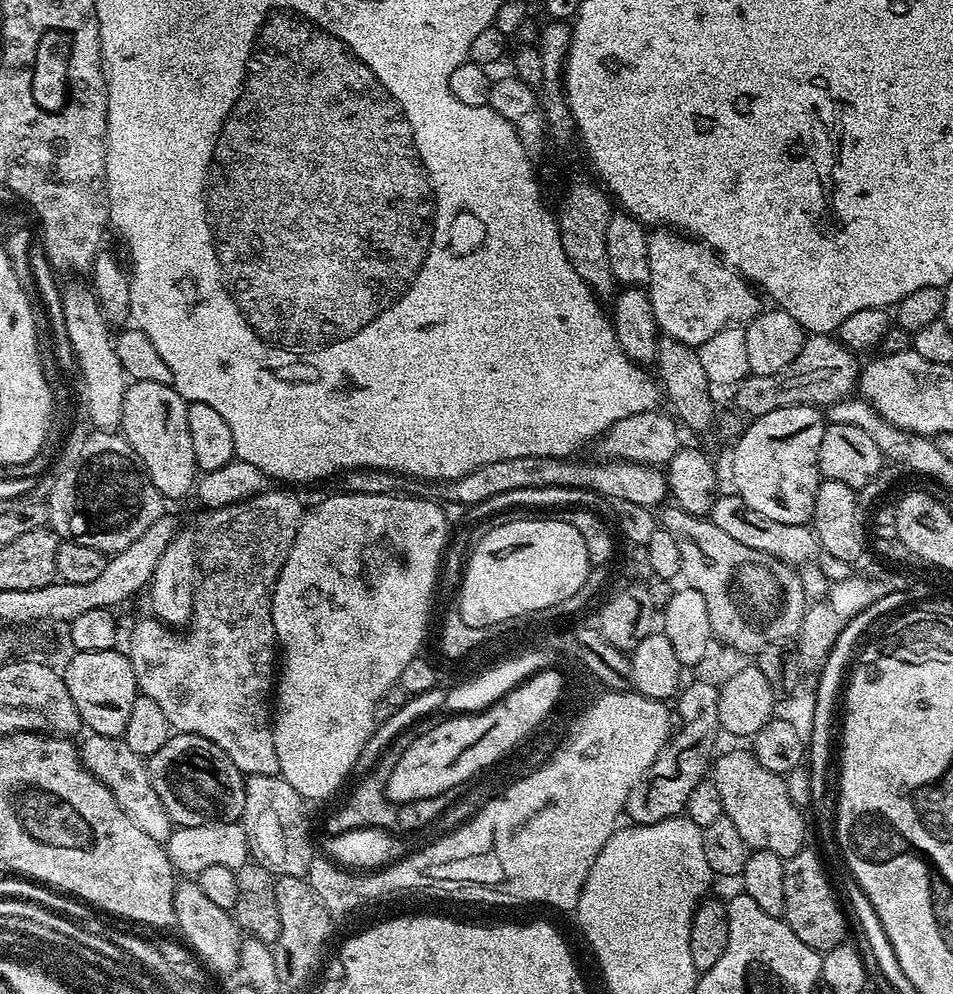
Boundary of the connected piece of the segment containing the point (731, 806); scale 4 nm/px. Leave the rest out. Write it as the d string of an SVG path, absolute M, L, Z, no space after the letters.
M751 751L724 752L715 757L710 768L710 779L718 786L722 794L724 815L734 822L735 828L742 834L752 850L770 850L785 858L798 854L805 847L805 813L786 794L786 782L783 776L774 774L758 762Z

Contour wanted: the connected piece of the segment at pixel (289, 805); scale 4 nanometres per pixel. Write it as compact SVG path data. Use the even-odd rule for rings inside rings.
M281 775L250 776L244 782L244 812L240 815L239 823L244 825L248 854L253 861L272 872L275 877L307 877L310 862L314 855L314 849L312 849L312 824L308 821L309 805L303 799L293 798L295 796L294 786L290 786L290 782L286 782Z

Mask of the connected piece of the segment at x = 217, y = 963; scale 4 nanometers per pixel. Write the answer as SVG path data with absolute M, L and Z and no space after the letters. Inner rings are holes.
M184 878L177 883L174 890L174 912L176 914L175 927L180 928L183 943L211 971L235 973L240 967L240 943L242 941L242 929L236 923L236 917L232 912L222 910L202 894L200 887L196 885L195 879Z

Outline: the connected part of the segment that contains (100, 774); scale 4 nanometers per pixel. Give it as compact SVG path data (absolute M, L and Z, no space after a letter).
M92 732L84 741L79 741L78 751L81 762L90 770L90 774L97 776L108 787L110 794L114 794L118 806L122 806L130 822L146 834L150 834L150 838L167 842L174 825L170 814L166 814L166 806L162 806L162 798L154 794L145 757L139 752L130 750L123 738L103 736L97 732Z

